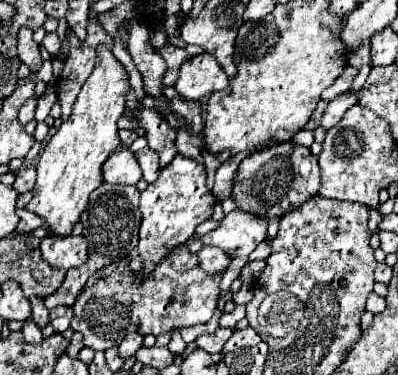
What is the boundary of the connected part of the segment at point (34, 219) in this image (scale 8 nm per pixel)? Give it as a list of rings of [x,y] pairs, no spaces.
[[[26,192],[26,194],[20,194],[20,198],[18,198],[18,210],[16,210],[16,214],[18,214],[18,218],[20,218],[20,224],[18,224],[18,232],[32,232],[32,230],[36,230],[38,226],[42,226],[42,220],[38,220],[38,216],[36,214],[30,214],[28,210],[26,210],[26,202],[30,202],[30,198],[32,198],[32,192]]]

